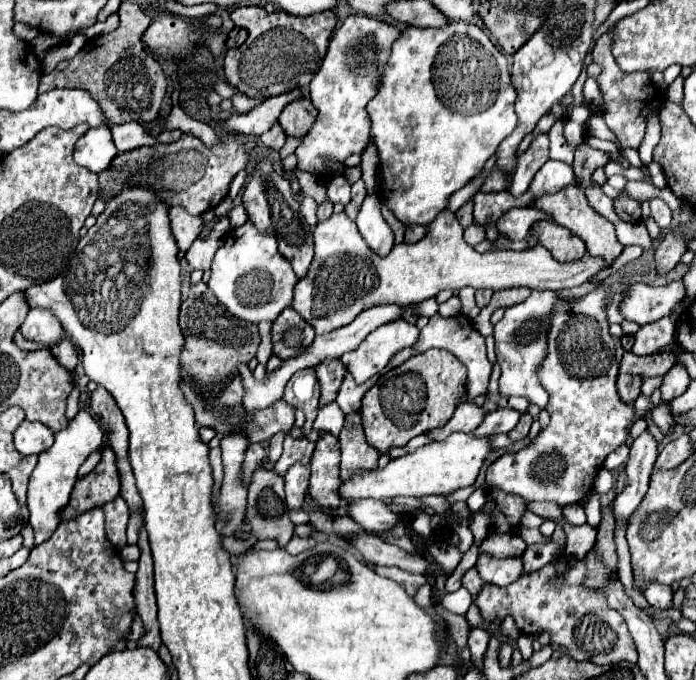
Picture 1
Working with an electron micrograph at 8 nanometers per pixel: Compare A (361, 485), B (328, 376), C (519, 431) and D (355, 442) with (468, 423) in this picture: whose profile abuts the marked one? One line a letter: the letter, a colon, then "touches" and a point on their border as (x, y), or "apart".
A: touches (452, 433)
B: apart
C: apart
D: apart

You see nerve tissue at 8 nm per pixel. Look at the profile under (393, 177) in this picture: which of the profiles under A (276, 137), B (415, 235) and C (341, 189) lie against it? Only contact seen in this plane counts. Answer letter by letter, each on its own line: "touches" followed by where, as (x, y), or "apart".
A: apart
B: touches (417, 224)
C: apart

